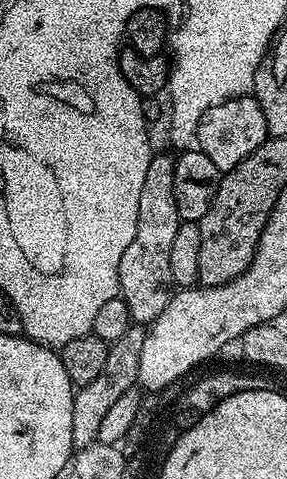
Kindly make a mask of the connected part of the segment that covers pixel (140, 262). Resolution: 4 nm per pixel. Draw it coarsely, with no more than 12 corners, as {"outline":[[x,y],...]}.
{"outline":[[153,156],[120,264],[133,322],[162,315],[182,223],[175,160]]}

